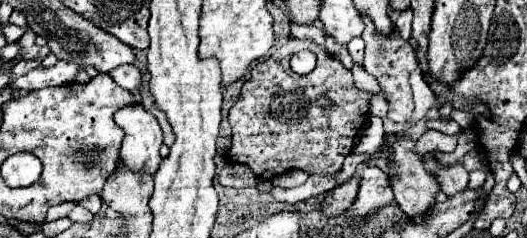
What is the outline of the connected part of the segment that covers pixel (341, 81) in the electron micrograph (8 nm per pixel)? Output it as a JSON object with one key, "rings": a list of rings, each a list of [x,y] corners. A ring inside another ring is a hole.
{"rings":[[[288,39],[286,45],[276,49],[270,59],[260,61],[252,67],[250,81],[244,83],[242,95],[238,103],[228,111],[228,121],[232,127],[232,145],[228,149],[228,159],[232,163],[244,163],[250,167],[250,171],[260,179],[272,179],[276,175],[282,175],[292,169],[302,169],[308,175],[334,175],[342,169],[344,157],[354,149],[358,133],[366,121],[368,115],[368,103],[370,93],[364,93],[356,89],[352,81],[352,73],[344,69],[344,65],[338,59],[328,57],[318,45],[312,41],[300,41],[300,39]],[[300,49],[312,49],[318,57],[316,69],[308,75],[296,75],[290,69],[290,57]],[[320,97],[326,97],[330,101],[328,109],[322,109],[316,101]]]}

